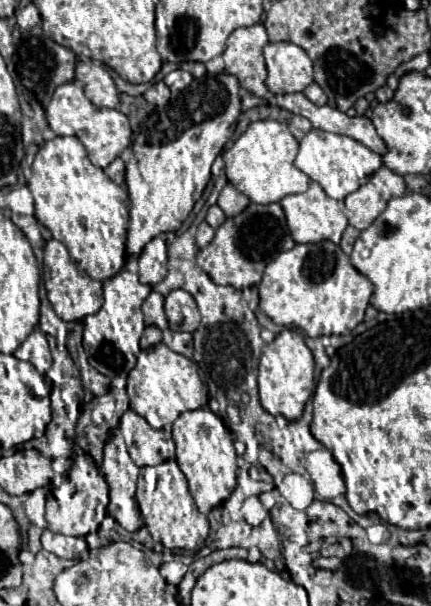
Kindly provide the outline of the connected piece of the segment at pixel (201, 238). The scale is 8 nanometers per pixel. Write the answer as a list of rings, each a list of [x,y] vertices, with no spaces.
[[[200,222],[198,224],[198,232],[196,232],[196,244],[200,248],[204,248],[204,246],[210,244],[212,238],[214,238],[214,228],[208,222]]]

